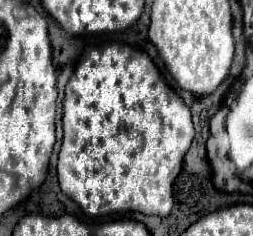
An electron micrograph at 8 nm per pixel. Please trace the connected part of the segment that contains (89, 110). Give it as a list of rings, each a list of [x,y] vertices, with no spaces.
[[[118,43],[88,50],[66,86],[64,138],[58,154],[60,188],[90,216],[128,210],[148,216],[168,216],[174,204],[172,184],[182,170],[184,154],[194,138],[190,108],[166,86],[146,52]]]

